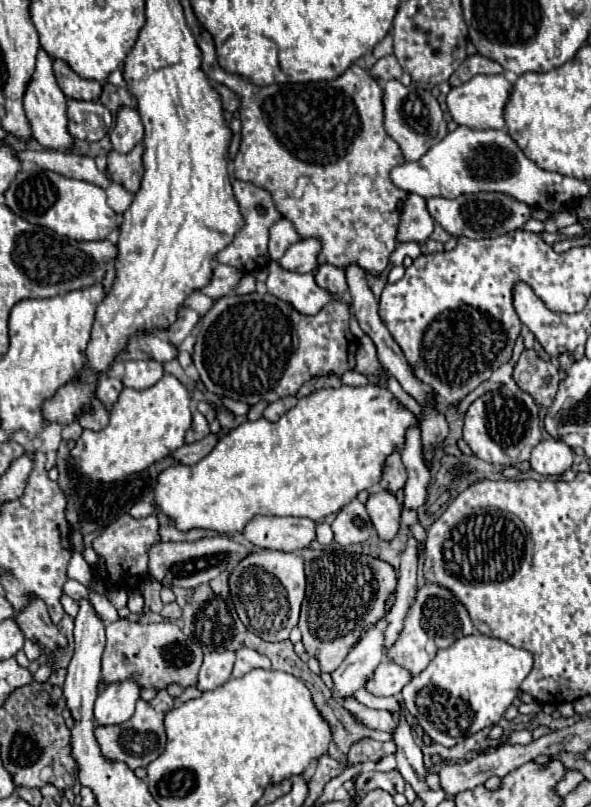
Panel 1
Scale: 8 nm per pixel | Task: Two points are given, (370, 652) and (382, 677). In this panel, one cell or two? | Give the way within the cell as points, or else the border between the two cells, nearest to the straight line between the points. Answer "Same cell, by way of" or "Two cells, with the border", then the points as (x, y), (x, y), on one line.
Two cells, with the border (364, 687), (367, 678), (370, 678), (373, 675), (373, 672), (377, 669), (377, 666), (384, 660), (384, 657), (386, 657)

